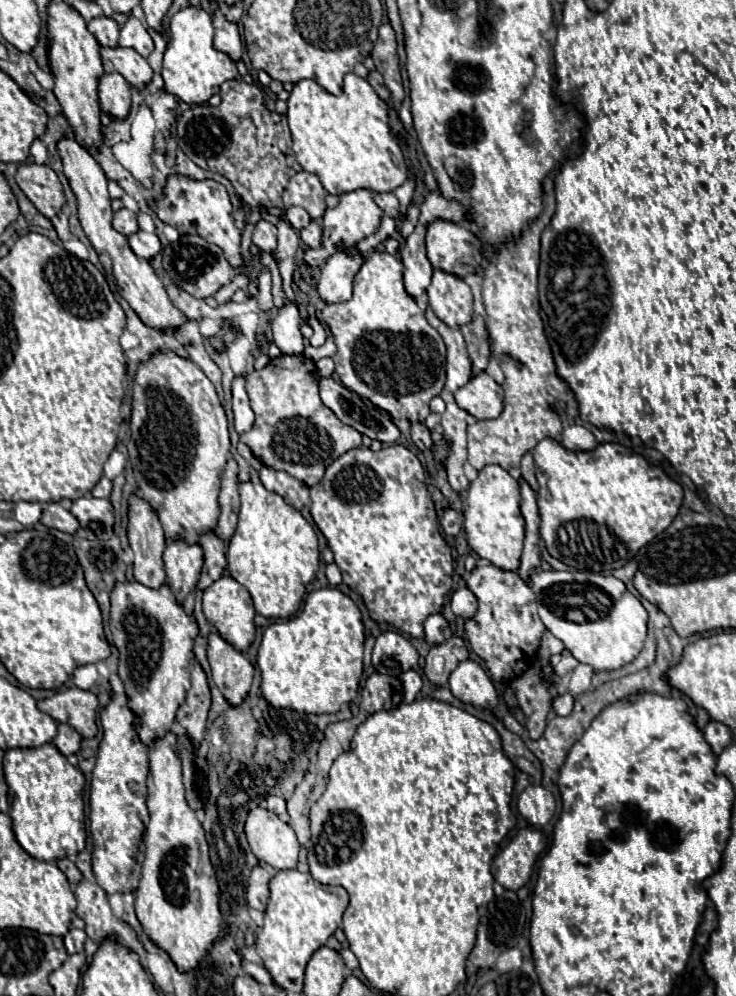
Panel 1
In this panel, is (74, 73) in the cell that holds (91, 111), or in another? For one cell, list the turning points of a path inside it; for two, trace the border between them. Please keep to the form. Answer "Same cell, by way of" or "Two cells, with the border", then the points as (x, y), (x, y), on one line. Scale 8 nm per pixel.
Same cell, by way of (83, 99)

